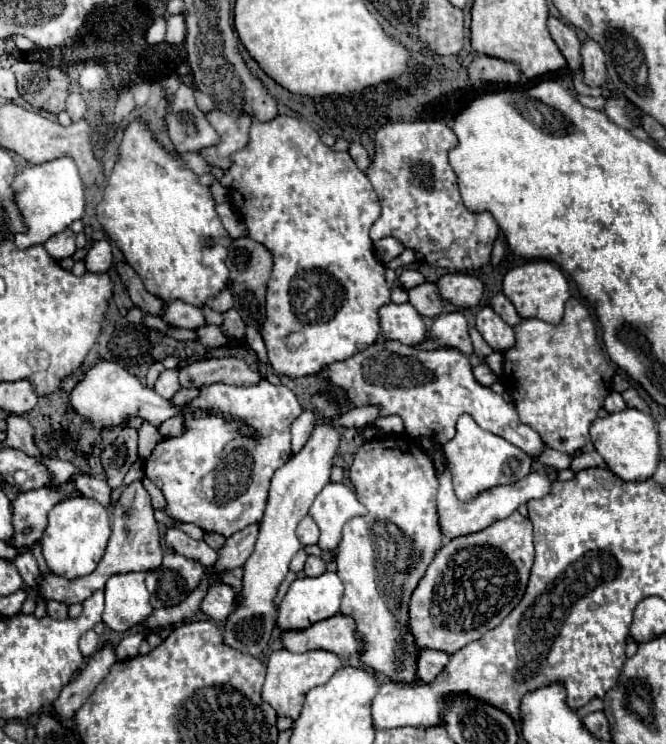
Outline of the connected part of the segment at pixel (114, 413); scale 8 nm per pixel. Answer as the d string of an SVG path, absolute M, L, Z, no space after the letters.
M99 359L91 369L83 373L83 379L77 381L73 391L69 393L69 409L81 415L85 421L89 421L95 429L115 429L121 423L127 423L131 417L141 417L143 421L151 425L161 425L173 415L179 415L181 411L175 409L167 399L159 397L153 389L139 383L135 375L131 375L123 365L117 361Z

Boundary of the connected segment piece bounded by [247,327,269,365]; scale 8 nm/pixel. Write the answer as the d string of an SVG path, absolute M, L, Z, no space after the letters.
M247 327L247 345L257 353L259 361L261 361L263 365L269 365L269 359L263 355L265 343L263 343L263 339L261 339L261 333L259 333L257 329L253 329L253 327Z

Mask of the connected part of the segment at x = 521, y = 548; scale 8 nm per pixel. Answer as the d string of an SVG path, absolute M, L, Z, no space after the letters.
M515 511L507 519L495 521L483 531L461 535L445 543L437 551L425 577L419 581L415 593L411 595L409 625L411 633L415 633L417 637L417 645L453 655L467 643L481 639L483 633L497 627L517 607L517 603L525 593L531 565L533 565L533 525L519 511Z

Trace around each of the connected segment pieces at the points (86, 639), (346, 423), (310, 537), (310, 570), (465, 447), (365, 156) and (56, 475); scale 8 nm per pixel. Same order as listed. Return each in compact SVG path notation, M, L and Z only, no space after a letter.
M93 629L83 633L79 639L79 649L81 649L83 657L91 657L99 649L99 635Z
M363 405L363 407L355 407L347 413L343 413L343 417L339 419L339 425L343 427L365 427L367 423L375 421L379 417L379 407L377 405Z
M305 515L301 519L301 523L297 525L297 537L299 537L299 541L303 545L315 545L317 543L317 539L319 539L319 527L315 525L315 521L309 515Z
M309 555L307 561L305 561L305 569L303 569L303 573L305 573L307 577L317 577L317 575L323 573L323 571L325 571L325 561L323 561L321 557Z
M463 413L459 417L457 435L451 441L447 441L443 449L447 455L447 465L453 473L455 493L463 501L469 501L471 497L475 497L475 493L487 491L491 487L507 485L507 483L515 483L515 481L523 479L525 475L531 473L531 465L533 465L533 459L525 451L521 451L513 443L505 441L503 437L481 429L475 423L475 419L467 413Z
M351 141L351 145L349 145L349 155L353 157L353 161L355 161L355 165L359 167L359 171L363 171L363 173L367 173L367 169L371 167L371 159L369 159L369 153L367 153L367 149L361 145L361 143L357 143L357 141Z
M43 457L43 461L47 461L47 469L51 469L51 481L69 481L73 474L79 473L79 469L69 461L47 459L47 457Z

